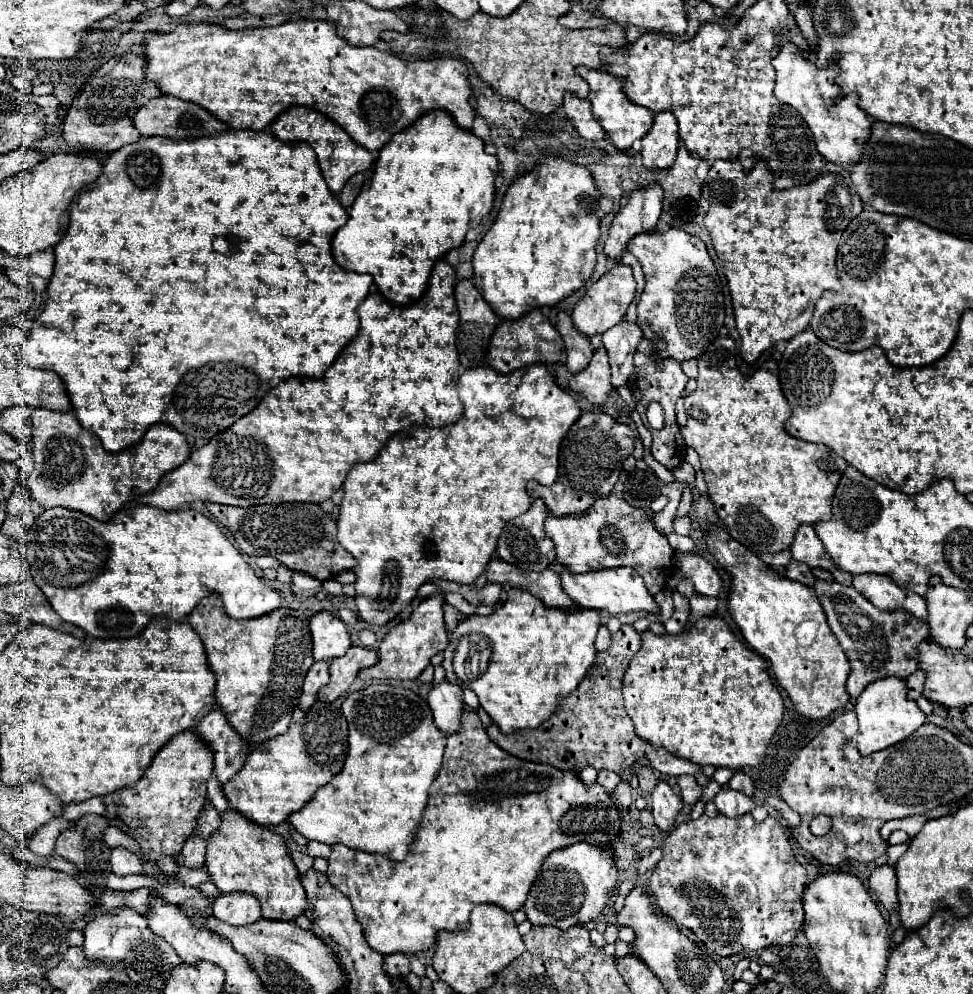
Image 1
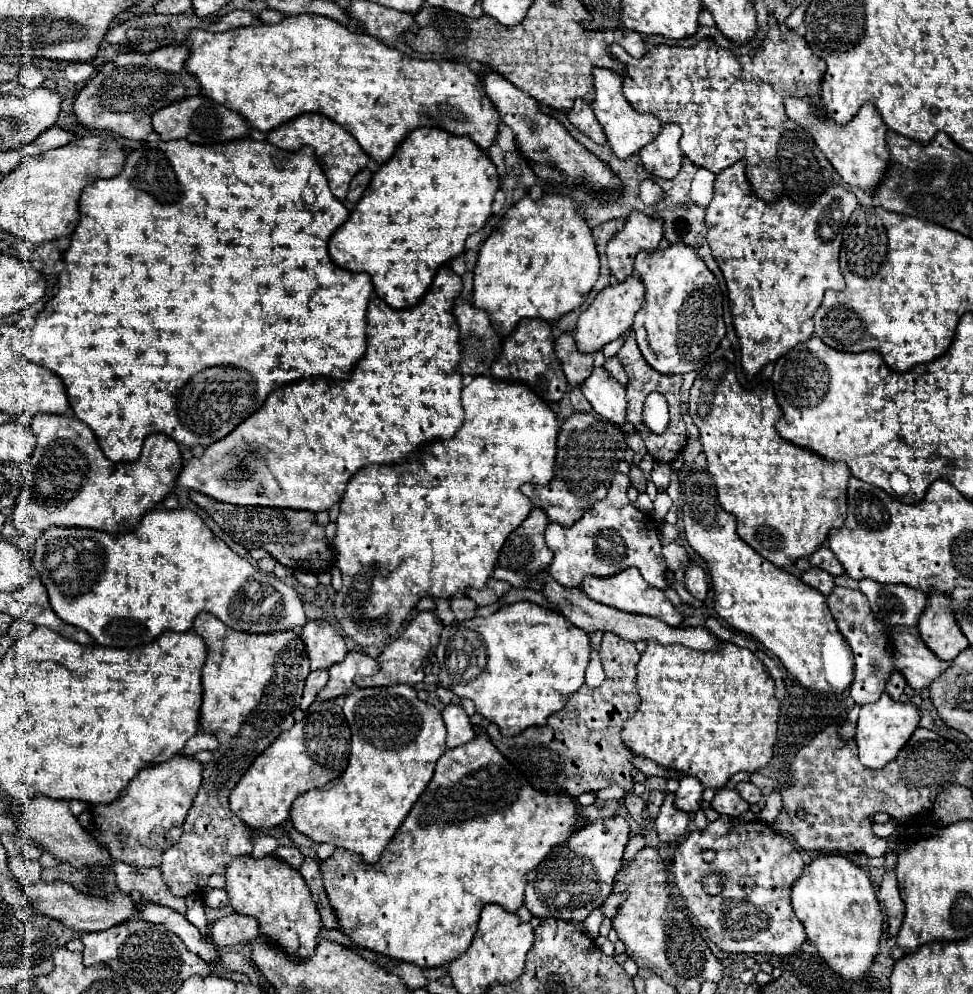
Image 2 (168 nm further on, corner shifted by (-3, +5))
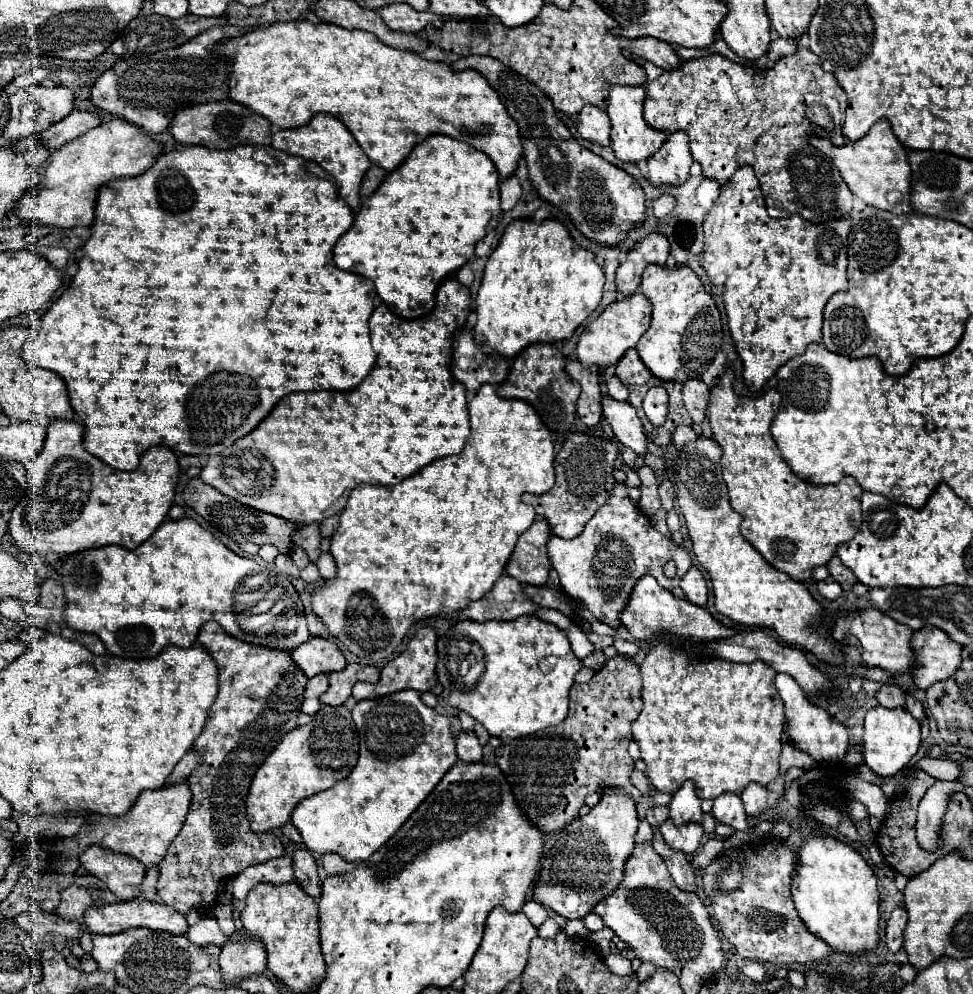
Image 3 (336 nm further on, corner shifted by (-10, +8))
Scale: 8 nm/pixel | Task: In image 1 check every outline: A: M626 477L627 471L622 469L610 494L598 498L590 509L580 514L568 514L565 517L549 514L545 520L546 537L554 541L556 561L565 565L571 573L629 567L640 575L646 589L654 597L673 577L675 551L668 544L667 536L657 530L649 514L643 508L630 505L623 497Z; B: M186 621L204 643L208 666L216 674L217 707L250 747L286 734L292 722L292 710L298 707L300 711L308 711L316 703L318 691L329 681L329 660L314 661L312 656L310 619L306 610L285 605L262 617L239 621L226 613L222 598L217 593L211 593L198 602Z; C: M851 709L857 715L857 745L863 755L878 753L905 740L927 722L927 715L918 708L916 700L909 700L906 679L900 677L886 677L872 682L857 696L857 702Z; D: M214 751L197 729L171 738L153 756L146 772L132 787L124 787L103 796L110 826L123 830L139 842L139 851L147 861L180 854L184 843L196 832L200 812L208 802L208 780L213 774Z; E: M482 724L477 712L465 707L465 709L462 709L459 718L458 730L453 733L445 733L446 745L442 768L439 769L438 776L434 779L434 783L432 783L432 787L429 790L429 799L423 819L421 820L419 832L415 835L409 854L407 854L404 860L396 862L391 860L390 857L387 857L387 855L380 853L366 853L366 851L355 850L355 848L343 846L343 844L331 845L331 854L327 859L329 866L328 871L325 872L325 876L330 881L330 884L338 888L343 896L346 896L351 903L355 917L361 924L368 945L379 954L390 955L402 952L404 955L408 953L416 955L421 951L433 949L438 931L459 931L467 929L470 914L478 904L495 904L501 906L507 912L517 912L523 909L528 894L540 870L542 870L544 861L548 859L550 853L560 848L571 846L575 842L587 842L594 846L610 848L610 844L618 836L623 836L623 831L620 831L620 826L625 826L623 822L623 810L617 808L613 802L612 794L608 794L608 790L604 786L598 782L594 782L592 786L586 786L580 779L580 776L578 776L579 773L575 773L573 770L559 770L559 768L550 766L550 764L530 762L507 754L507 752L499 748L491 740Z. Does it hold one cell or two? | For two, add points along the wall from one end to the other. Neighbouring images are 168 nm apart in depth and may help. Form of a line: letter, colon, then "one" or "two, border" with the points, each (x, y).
A: one
B: two, border (315, 661), (305, 673), (297, 706)
C: one
D: one
E: one

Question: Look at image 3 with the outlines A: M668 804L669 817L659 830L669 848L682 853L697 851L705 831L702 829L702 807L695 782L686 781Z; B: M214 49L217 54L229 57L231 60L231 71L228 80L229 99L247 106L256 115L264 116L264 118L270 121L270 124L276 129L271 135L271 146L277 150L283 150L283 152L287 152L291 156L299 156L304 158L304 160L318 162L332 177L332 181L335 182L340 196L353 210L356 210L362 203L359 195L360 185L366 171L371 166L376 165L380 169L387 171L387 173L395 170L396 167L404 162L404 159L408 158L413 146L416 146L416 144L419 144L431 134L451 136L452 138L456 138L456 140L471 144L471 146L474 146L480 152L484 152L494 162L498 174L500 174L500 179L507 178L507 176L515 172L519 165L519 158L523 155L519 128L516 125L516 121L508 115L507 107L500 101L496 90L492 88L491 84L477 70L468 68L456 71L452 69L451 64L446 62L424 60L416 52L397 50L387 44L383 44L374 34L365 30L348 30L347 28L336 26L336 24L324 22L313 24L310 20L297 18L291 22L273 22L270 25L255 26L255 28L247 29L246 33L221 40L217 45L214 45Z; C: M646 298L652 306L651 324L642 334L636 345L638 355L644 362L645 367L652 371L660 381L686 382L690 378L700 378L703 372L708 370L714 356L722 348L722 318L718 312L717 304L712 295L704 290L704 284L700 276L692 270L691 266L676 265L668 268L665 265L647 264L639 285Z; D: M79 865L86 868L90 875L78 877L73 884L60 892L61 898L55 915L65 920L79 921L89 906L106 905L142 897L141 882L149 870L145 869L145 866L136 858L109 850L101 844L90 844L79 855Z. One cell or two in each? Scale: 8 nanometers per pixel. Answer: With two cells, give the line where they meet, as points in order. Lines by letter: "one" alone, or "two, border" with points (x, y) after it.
A: two, border (668, 817), (678, 825), (687, 821), (697, 821), (699, 823)
B: two, border (276, 129), (297, 127), (305, 123), (316, 113), (331, 114), (344, 123), (373, 164)
C: one
D: two, border (90, 875), (96, 876), (118, 900)

